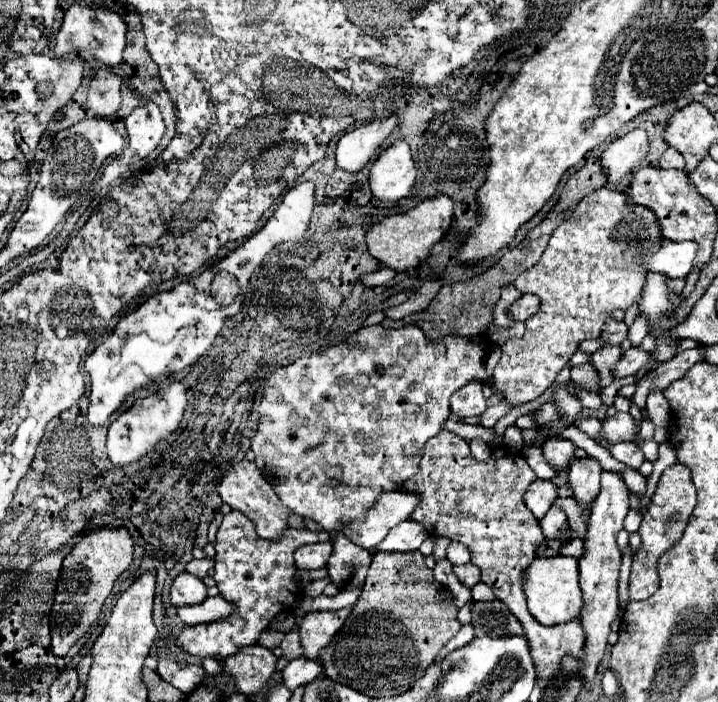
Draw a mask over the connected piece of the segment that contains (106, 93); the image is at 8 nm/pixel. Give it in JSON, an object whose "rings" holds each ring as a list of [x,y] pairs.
{"rings":[[[99,69],[89,85],[89,95],[87,95],[87,105],[89,109],[103,119],[115,117],[117,107],[121,103],[121,85],[123,79],[113,71],[113,69]]]}

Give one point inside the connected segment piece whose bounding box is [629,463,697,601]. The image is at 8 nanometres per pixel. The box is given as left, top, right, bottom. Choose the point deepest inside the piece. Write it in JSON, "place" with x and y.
{"place":[663,524]}

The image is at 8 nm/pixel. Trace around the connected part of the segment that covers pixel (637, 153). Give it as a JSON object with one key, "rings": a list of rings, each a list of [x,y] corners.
{"rings":[[[633,129],[627,135],[611,141],[607,149],[601,153],[601,163],[609,183],[617,183],[629,171],[639,169],[641,161],[647,155],[647,149],[649,143],[645,129]]]}

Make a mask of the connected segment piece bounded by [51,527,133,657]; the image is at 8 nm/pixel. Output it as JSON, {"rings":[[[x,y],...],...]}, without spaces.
{"rings":[[[99,527],[79,537],[77,545],[63,559],[51,609],[51,647],[57,657],[65,657],[71,645],[93,627],[115,579],[131,565],[131,561],[133,539],[125,527]]]}

